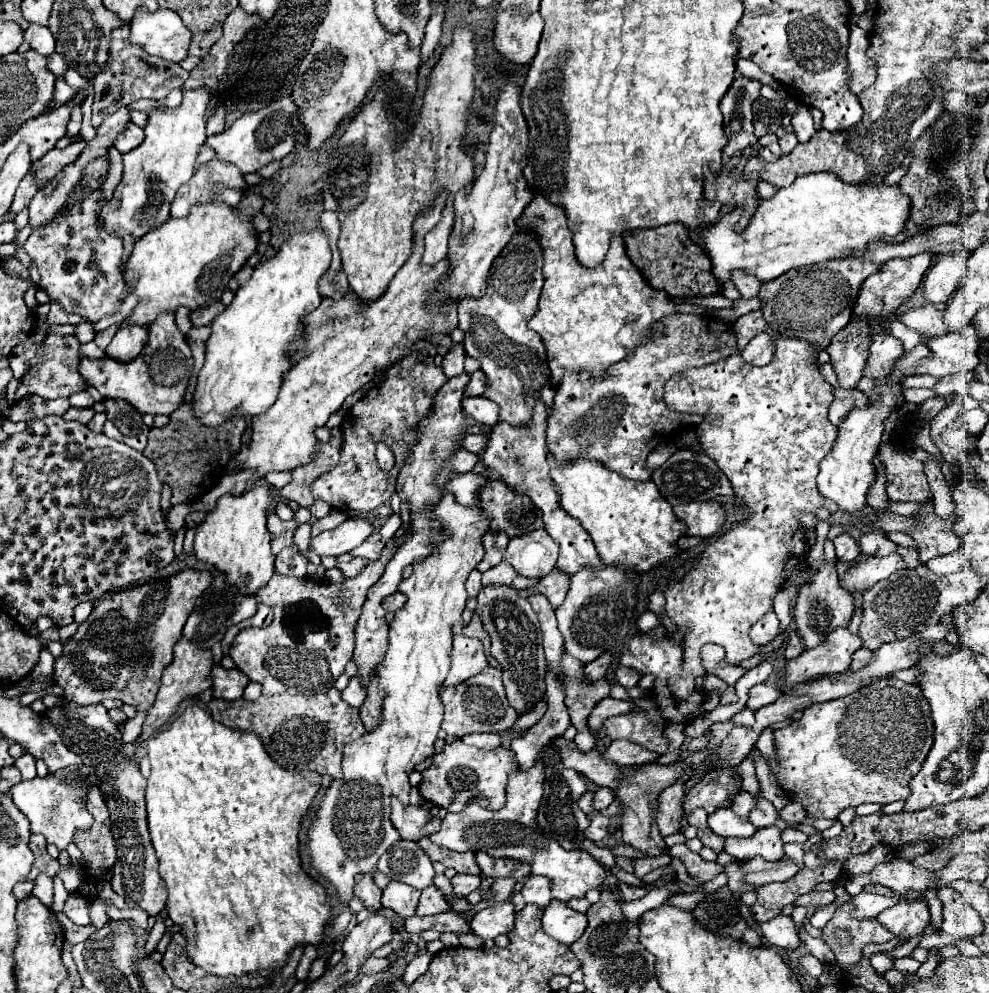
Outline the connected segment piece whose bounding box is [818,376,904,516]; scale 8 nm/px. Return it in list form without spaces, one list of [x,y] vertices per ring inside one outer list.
[[[890,376],[876,384],[876,390],[880,394],[878,404],[870,404],[866,410],[854,410],[848,414],[848,418],[842,422],[838,428],[838,440],[832,448],[832,452],[822,460],[820,464],[820,474],[818,474],[818,490],[824,498],[832,500],[838,504],[840,510],[850,512],[852,516],[858,514],[858,510],[866,508],[866,494],[870,486],[876,482],[876,466],[874,466],[874,456],[878,452],[878,444],[884,432],[884,418],[890,416],[890,412],[904,400],[902,396],[902,386],[890,384]]]

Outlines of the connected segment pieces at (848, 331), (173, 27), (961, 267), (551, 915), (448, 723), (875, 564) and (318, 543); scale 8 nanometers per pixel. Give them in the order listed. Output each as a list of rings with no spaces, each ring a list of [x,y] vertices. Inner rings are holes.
[[[852,320],[842,332],[832,338],[832,344],[826,348],[830,362],[838,374],[836,388],[856,388],[862,378],[862,368],[868,360],[870,346],[870,328],[866,320]]]
[[[138,8],[134,12],[134,18],[130,20],[130,42],[136,46],[142,46],[144,52],[150,56],[158,56],[162,60],[170,62],[182,62],[188,56],[188,46],[190,46],[190,30],[182,24],[182,20],[170,12],[170,10],[156,10],[148,12],[146,8]]]
[[[968,252],[938,254],[936,264],[924,276],[924,304],[946,308],[966,272]]]
[[[552,900],[542,916],[542,928],[560,944],[574,944],[586,928],[586,916],[568,908],[560,900]]]
[[[484,668],[474,678],[462,682],[458,688],[442,688],[442,702],[444,702],[444,722],[442,730],[450,736],[466,736],[472,732],[502,732],[510,728],[518,714],[510,708],[504,686],[502,686],[502,672],[498,668]]]
[[[898,552],[888,554],[888,556],[880,556],[880,558],[868,558],[864,562],[860,562],[856,568],[850,568],[844,574],[844,580],[840,582],[842,588],[846,590],[866,590],[870,586],[874,586],[880,580],[886,580],[888,576],[892,576],[898,570],[904,570],[906,562],[902,560],[902,556]]]
[[[348,518],[342,526],[334,530],[326,530],[318,536],[312,536],[310,550],[322,556],[338,558],[344,552],[352,552],[372,534],[372,524],[364,518]]]

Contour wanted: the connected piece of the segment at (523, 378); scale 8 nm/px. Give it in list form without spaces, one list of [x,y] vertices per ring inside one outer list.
[[[516,232],[490,268],[486,294],[482,298],[466,296],[458,306],[458,328],[466,334],[464,350],[470,358],[480,362],[480,370],[486,374],[484,398],[496,402],[500,406],[500,420],[512,426],[530,426],[538,400],[546,404],[548,414],[552,414],[554,406],[546,346],[542,338],[528,328],[528,320],[538,312],[538,296],[544,284],[542,266],[544,252],[536,232]]]

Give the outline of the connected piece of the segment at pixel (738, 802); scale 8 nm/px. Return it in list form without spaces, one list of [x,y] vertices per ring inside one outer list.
[[[740,790],[738,796],[736,796],[734,802],[732,802],[732,810],[734,810],[738,816],[748,816],[754,806],[756,806],[756,800],[754,800],[748,792],[744,792],[744,790]]]

